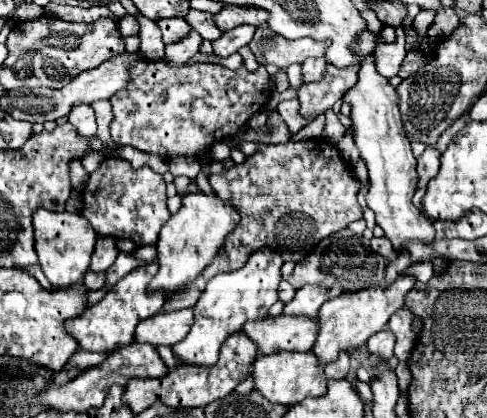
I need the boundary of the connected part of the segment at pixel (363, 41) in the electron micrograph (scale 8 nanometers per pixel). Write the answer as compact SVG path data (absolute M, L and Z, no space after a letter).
M365 32L357 38L357 52L373 52L375 50L375 36L371 32Z

